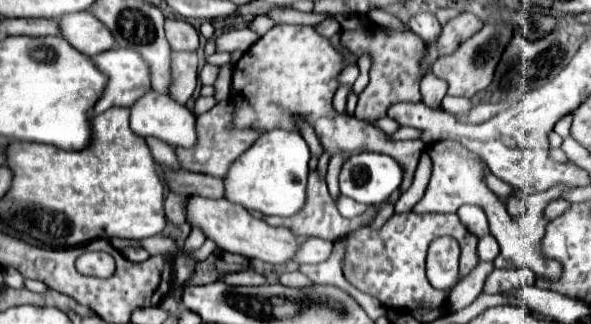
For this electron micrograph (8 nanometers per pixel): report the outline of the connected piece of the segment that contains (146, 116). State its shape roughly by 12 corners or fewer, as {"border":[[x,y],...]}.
{"border":[[150,91],[132,111],[132,131],[170,147],[198,143],[196,115]]}

